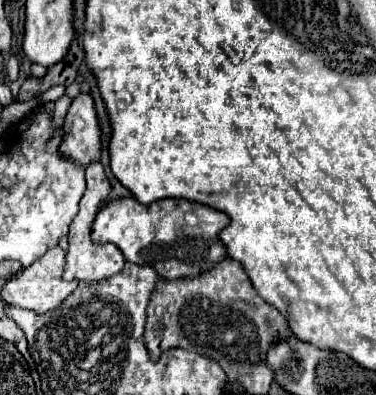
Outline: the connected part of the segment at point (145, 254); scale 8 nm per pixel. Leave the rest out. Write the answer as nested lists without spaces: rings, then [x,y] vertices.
[[[119,198],[107,202],[99,210],[99,216],[93,222],[91,240],[95,244],[115,244],[129,262],[151,266],[165,280],[195,278],[209,272],[227,256],[227,248],[219,240],[219,230],[227,224],[229,216],[225,212],[189,200],[165,198],[143,206],[135,198]]]

